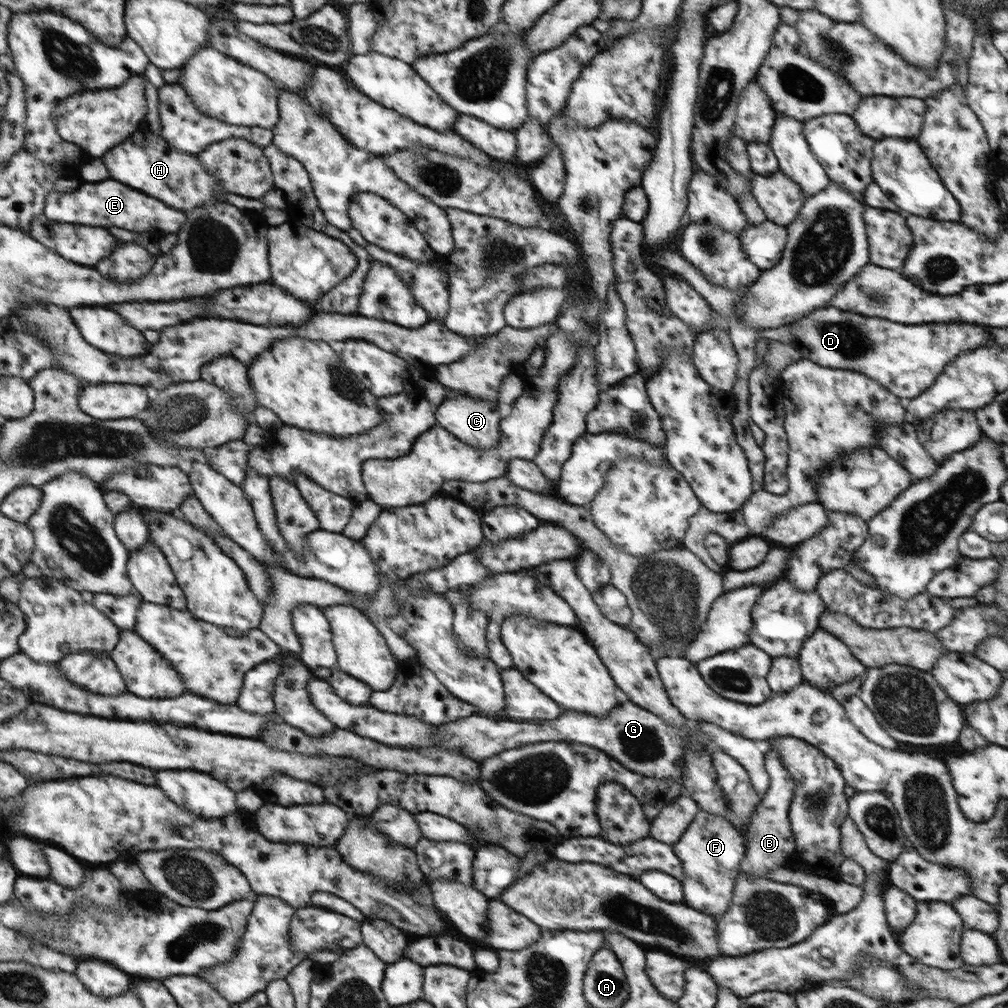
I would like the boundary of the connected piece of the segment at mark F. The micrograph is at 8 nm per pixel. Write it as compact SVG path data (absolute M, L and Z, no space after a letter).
M700 809L674 845L674 849L683 868L682 902L708 915L727 914L734 899L741 860L746 857L745 837L728 819Z

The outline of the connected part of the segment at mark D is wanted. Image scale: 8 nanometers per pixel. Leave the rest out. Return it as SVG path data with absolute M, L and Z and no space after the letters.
M836 306L817 308L802 319L791 323L790 344L801 354L802 358L815 361L816 364L856 370L877 380L884 388L897 397L907 399L922 395L942 375L944 367L958 355L985 346L991 339L991 329L982 324L918 324L906 326L884 317L864 316L856 312L846 312Z

